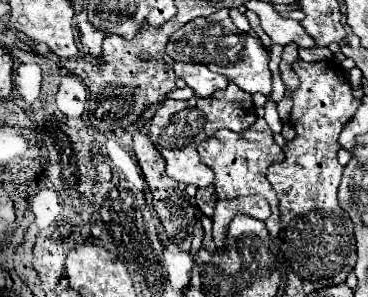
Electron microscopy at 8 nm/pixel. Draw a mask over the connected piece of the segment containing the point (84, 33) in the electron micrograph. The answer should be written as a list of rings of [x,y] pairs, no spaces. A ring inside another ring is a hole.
[[[79,22],[77,24],[77,30],[79,30],[79,38],[81,38],[81,44],[87,48],[87,52],[95,58],[101,56],[101,42],[103,42],[103,34],[93,28],[89,22]]]

